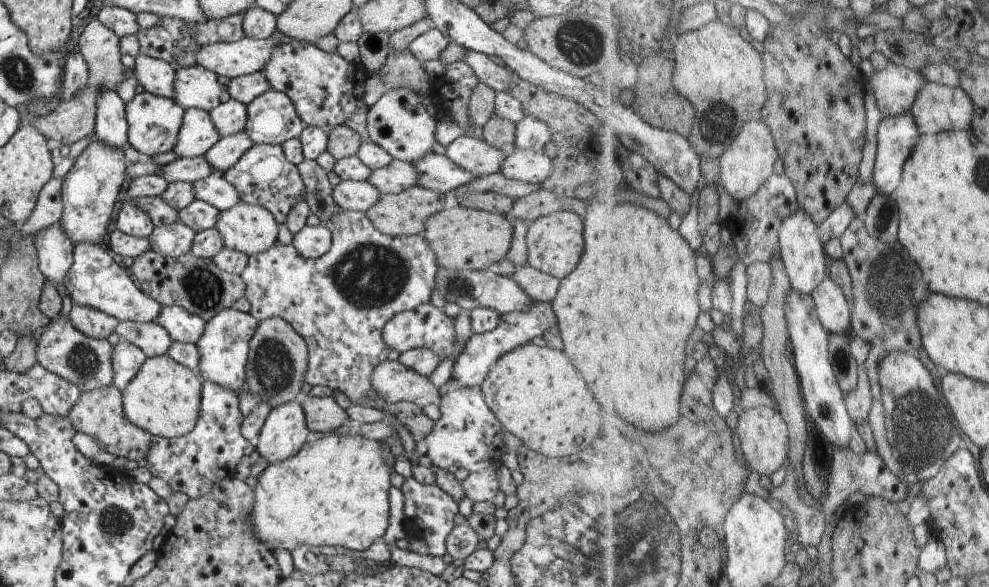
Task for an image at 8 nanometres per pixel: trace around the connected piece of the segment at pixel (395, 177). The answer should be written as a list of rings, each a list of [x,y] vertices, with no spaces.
[[[392,159],[388,166],[374,169],[366,181],[381,195],[399,193],[417,184],[417,168],[408,161]]]

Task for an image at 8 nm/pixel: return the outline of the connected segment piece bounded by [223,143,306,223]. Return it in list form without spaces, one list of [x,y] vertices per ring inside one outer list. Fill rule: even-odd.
[[[268,143],[252,145],[252,148],[249,148],[234,166],[225,170],[223,175],[237,190],[242,201],[267,208],[277,223],[285,223],[290,209],[294,208],[300,199],[306,199],[299,168],[288,162],[280,145]]]

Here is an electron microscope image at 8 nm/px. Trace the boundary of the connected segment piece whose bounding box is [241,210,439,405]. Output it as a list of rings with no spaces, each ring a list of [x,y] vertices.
[[[344,211],[341,214],[334,214],[333,217],[325,224],[332,235],[330,250],[326,251],[320,258],[304,258],[295,248],[294,245],[284,245],[279,242],[274,243],[268,250],[249,256],[249,263],[242,271],[241,277],[245,282],[245,296],[250,301],[250,314],[254,315],[257,321],[261,321],[270,317],[280,317],[286,320],[288,324],[306,341],[309,350],[307,354],[307,372],[305,381],[308,382],[315,390],[323,386],[328,386],[334,391],[342,391],[350,400],[351,404],[358,405],[357,402],[366,395],[371,400],[376,400],[380,404],[386,403],[385,400],[375,393],[371,385],[371,374],[377,364],[388,360],[388,353],[391,351],[389,346],[383,339],[383,328],[396,314],[415,309],[422,303],[430,301],[432,291],[436,286],[436,275],[438,275],[438,267],[435,261],[435,254],[429,247],[424,236],[395,236],[381,233],[377,228],[374,228],[372,222],[367,217],[366,213],[358,211]]]

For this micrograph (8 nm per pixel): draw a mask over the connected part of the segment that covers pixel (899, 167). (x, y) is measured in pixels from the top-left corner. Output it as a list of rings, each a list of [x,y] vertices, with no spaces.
[[[913,112],[883,117],[878,134],[878,154],[874,169],[874,181],[879,186],[880,193],[893,195],[900,188],[906,165],[909,164],[923,136],[917,116]]]

